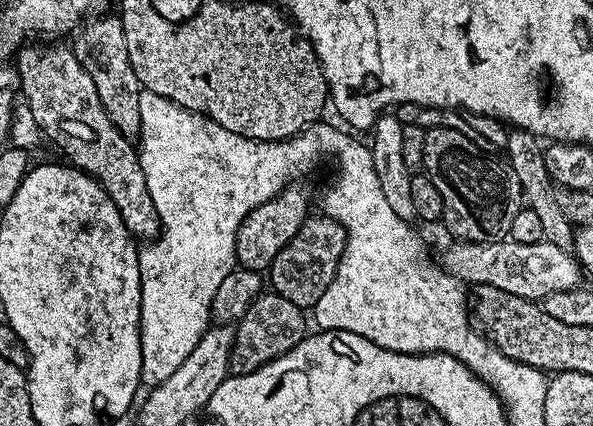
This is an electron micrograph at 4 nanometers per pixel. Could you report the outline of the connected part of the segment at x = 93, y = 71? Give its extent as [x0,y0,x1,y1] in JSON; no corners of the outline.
[74,16,141,136]

